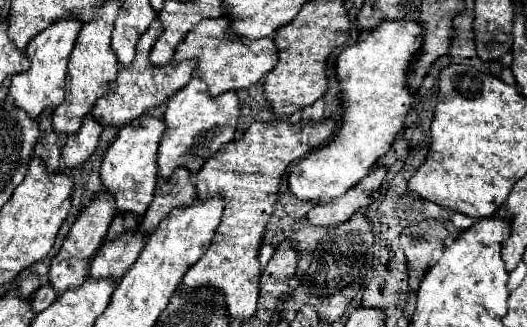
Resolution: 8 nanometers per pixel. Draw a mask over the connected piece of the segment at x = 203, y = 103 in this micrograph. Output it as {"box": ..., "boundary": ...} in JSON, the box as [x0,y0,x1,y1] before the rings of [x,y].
{"box":[159,77,239,177],"boundary":[[[191,77],[191,81],[177,91],[167,101],[165,121],[167,131],[161,137],[159,143],[159,175],[169,177],[175,167],[191,169],[191,173],[197,173],[199,167],[209,159],[209,155],[215,155],[225,143],[233,141],[233,133],[239,119],[239,99],[237,93],[227,91],[217,97],[209,95],[207,83],[199,77]]]}

